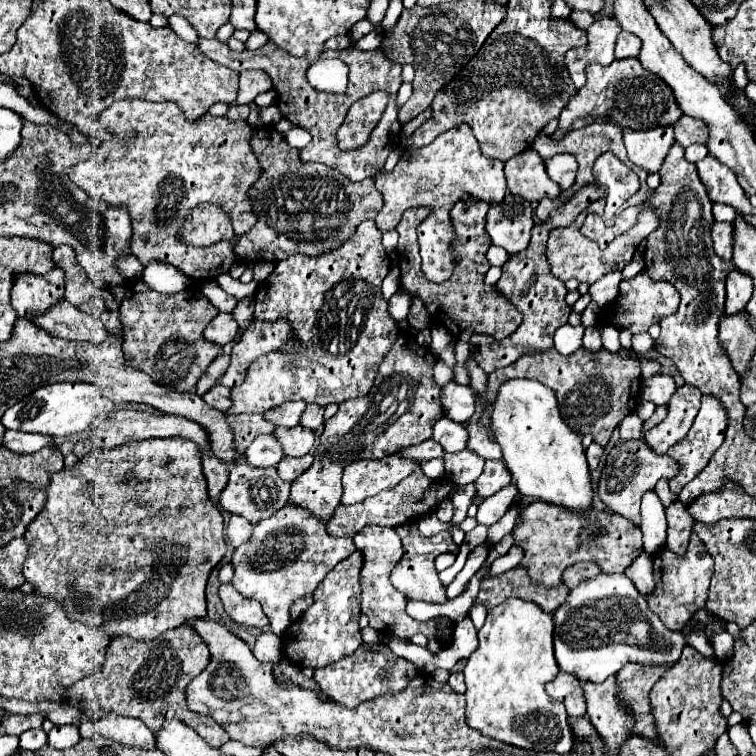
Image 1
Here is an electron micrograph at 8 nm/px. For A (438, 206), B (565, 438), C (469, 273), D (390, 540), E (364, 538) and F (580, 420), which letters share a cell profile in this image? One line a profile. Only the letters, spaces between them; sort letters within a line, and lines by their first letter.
A
B
C
D E
F

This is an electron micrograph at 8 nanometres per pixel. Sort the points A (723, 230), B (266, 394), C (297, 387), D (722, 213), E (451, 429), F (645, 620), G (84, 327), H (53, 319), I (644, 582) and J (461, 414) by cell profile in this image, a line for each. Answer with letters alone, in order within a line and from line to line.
A
B C
D
E
F
G H
I
J

